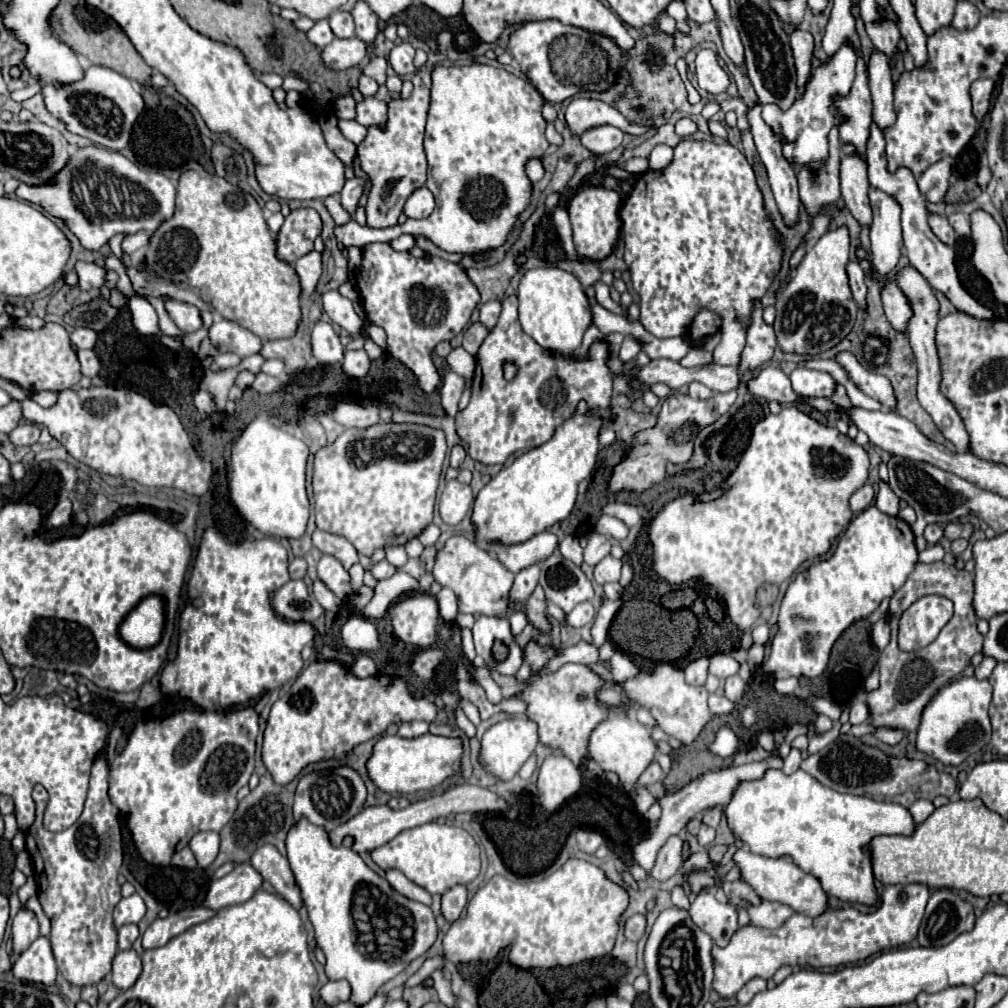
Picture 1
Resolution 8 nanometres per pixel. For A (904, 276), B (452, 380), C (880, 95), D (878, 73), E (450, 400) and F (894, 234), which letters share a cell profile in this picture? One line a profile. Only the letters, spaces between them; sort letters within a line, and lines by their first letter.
A
B E
C D
F

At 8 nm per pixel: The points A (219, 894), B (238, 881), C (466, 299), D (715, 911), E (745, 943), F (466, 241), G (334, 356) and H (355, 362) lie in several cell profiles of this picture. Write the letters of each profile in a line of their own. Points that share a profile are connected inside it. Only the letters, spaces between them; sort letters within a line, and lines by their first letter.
A B
C
D
E
F
G
H

